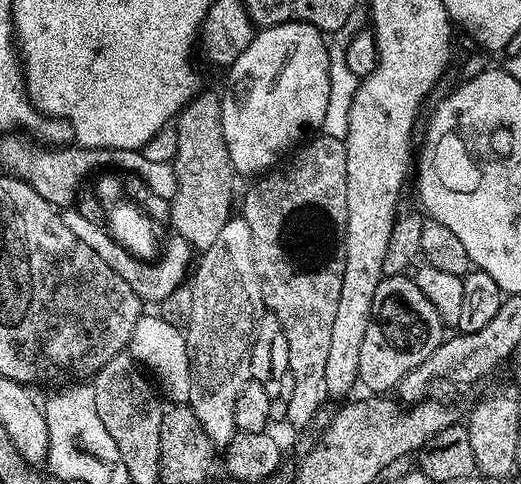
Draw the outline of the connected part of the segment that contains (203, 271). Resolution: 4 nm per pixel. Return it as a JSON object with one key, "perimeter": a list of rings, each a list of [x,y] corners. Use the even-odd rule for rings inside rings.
{"perimeter":[[[241,217],[228,219],[214,245],[206,248],[199,259],[190,275],[192,304],[184,336],[190,357],[187,406],[192,408],[194,417],[202,421],[202,429],[206,429],[206,437],[210,437],[213,448],[224,449],[237,432],[234,401],[238,401],[242,385],[252,378],[252,343],[256,339],[256,324],[266,311],[246,221]]]}

